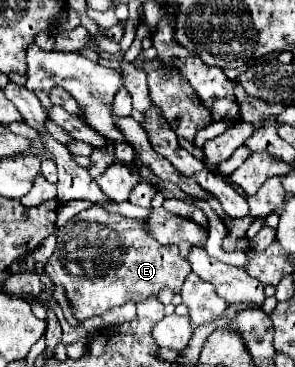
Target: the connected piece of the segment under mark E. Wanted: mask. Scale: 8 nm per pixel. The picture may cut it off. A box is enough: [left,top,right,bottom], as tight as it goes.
[44,205,192,321]

